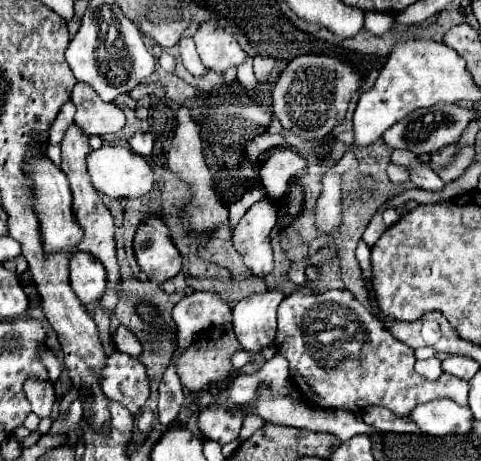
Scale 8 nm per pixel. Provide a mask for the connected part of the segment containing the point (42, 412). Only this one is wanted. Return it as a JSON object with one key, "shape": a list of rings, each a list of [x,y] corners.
{"shape":[[[30,377],[24,383],[24,393],[32,405],[32,411],[38,417],[50,417],[50,411],[56,403],[56,391],[54,391],[54,385],[50,381]]]}

